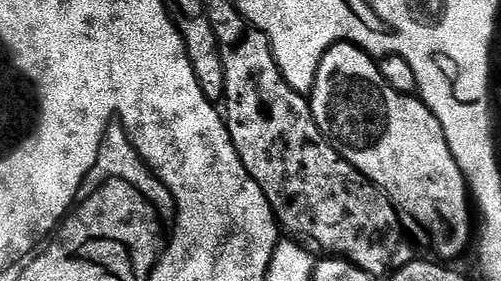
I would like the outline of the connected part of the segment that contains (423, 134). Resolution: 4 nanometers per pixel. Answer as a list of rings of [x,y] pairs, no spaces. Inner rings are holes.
[[[340,43],[333,44],[327,52],[322,56],[322,60],[318,64],[318,73],[314,79],[314,89],[310,91],[308,97],[310,102],[310,109],[314,115],[316,126],[325,134],[327,140],[337,148],[338,153],[341,154],[345,160],[352,166],[356,166],[356,170],[360,170],[368,177],[371,184],[374,184],[381,190],[391,204],[398,209],[399,213],[407,221],[411,220],[416,227],[422,231],[424,239],[430,243],[430,248],[435,252],[435,257],[441,258],[443,261],[450,262],[453,256],[458,256],[466,248],[466,243],[470,240],[470,212],[472,216],[472,197],[466,186],[466,179],[460,170],[460,166],[456,162],[456,158],[452,158],[452,150],[448,150],[448,138],[444,138],[444,130],[440,126],[440,122],[436,118],[436,114],[432,114],[432,110],[428,110],[428,106],[422,103],[417,95],[402,96],[396,90],[389,88],[384,82],[384,78],[378,69],[379,61],[370,53],[357,44]]]

